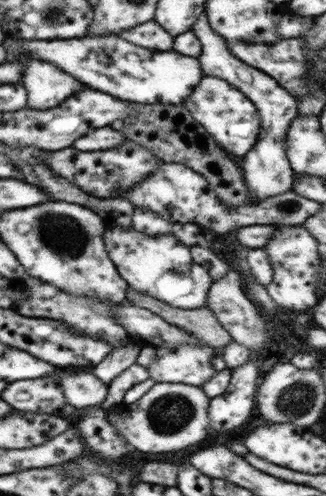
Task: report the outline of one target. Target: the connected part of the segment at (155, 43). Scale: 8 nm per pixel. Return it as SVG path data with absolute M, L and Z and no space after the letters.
M154 20L147 21L120 33L114 33L114 35L156 51L166 51L166 49L172 49L173 46L173 35L166 33L166 30Z

